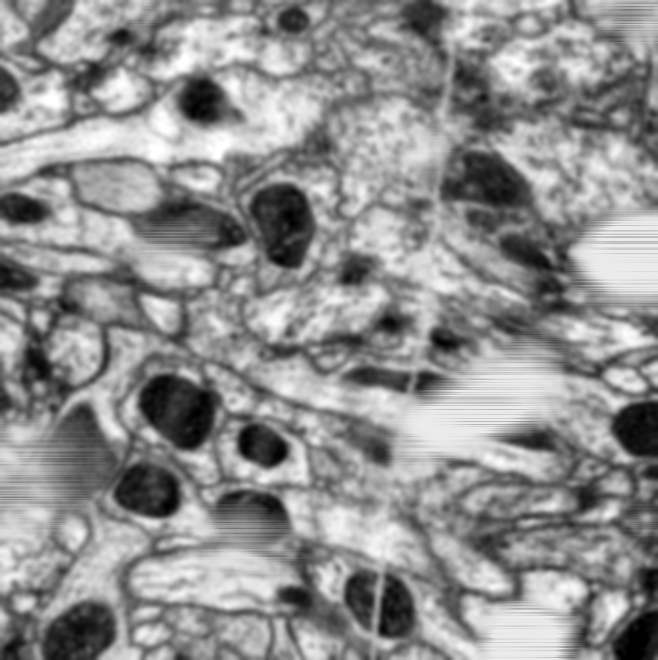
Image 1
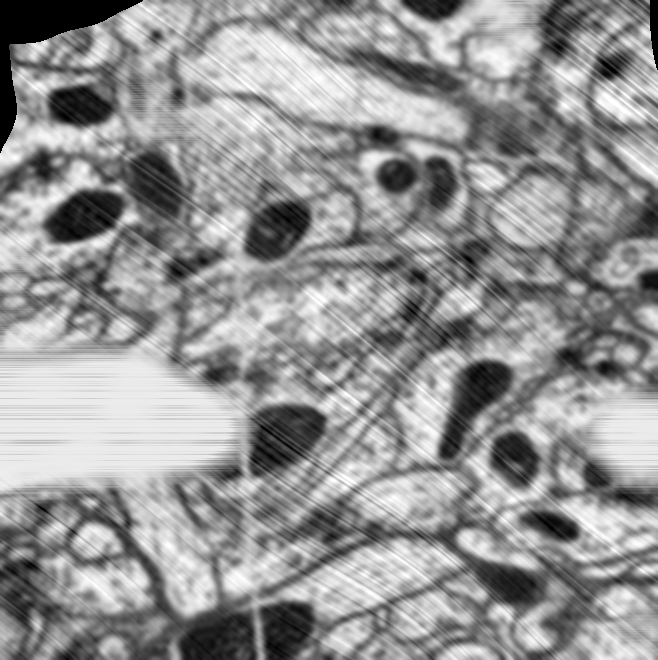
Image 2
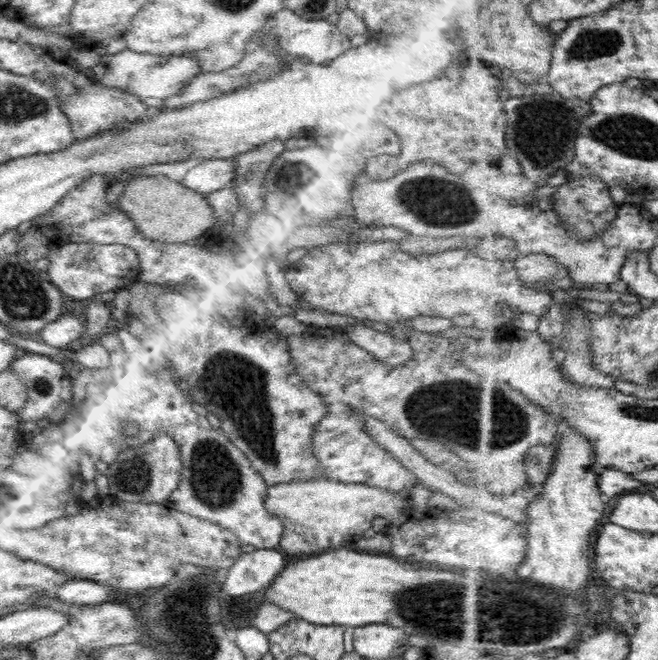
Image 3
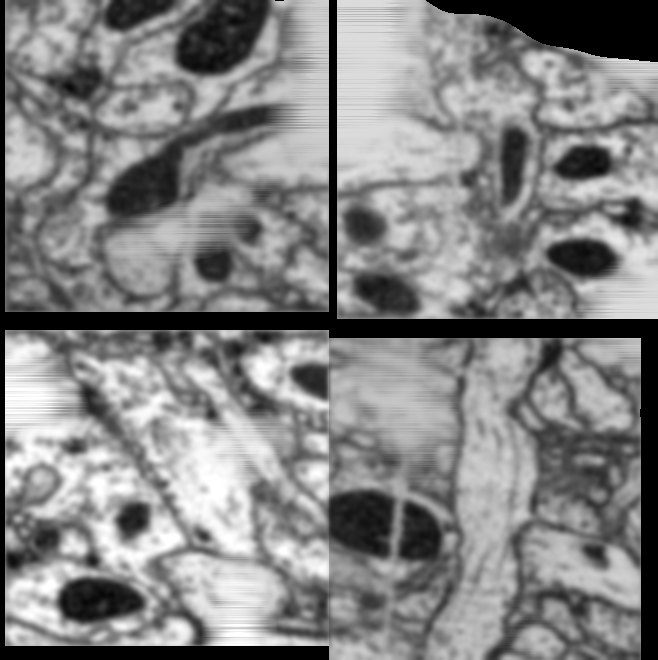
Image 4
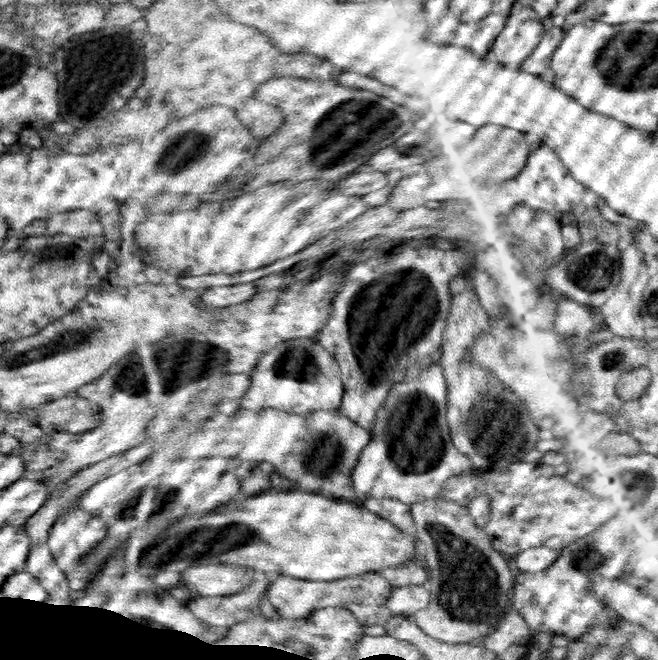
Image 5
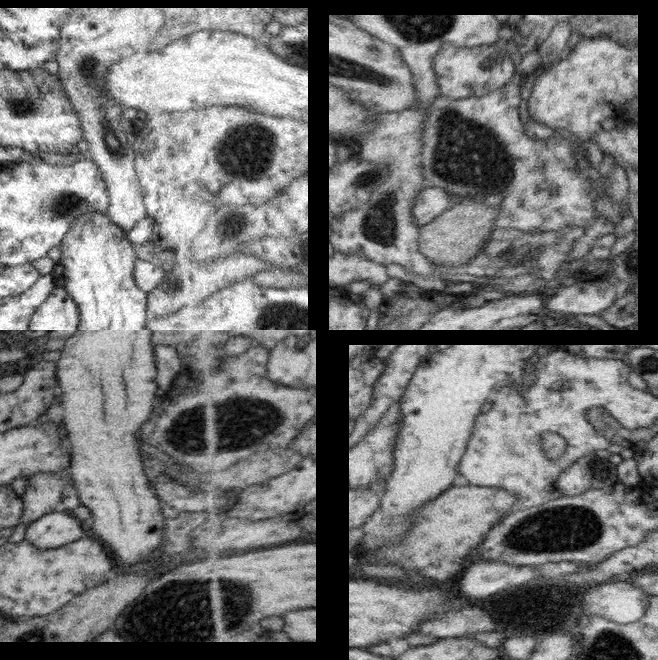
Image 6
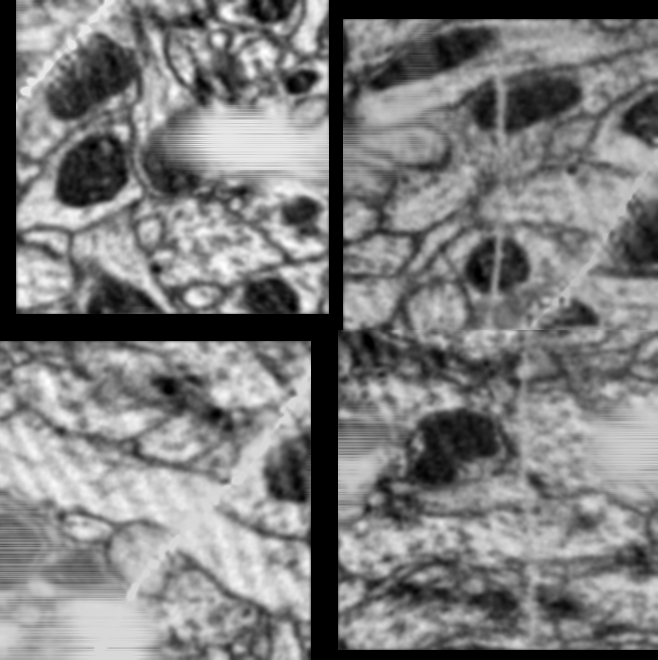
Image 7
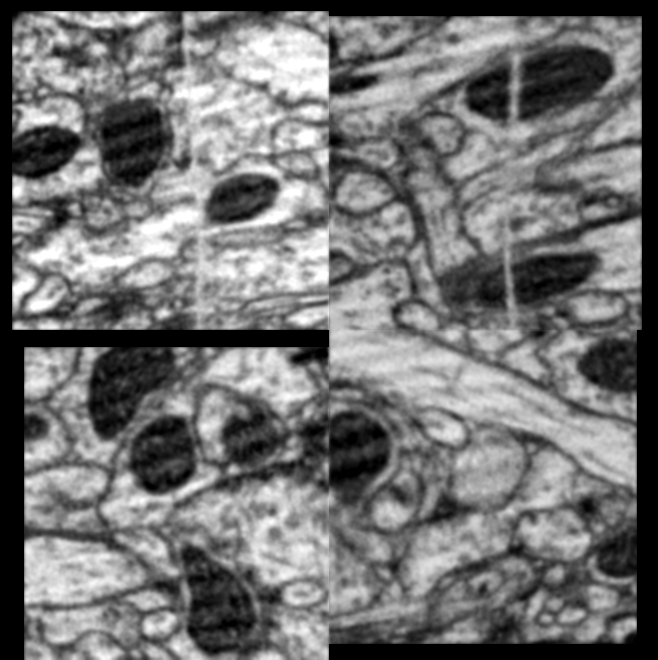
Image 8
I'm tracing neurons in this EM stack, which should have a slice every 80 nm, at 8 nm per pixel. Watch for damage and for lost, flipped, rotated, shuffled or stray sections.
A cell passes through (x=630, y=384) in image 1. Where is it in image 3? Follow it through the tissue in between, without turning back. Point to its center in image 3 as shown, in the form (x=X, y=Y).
(x=636, y=272)

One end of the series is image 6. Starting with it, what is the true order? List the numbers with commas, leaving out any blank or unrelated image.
6, 4, 2, 3, 8, 5, 7, 1

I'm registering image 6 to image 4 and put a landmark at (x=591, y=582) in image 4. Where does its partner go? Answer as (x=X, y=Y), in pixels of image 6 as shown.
(x=1, y=473)

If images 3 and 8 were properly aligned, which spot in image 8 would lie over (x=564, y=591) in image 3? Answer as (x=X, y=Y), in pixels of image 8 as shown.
(x=445, y=264)

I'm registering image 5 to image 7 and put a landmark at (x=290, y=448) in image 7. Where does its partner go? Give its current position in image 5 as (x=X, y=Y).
(x=623, y=40)

